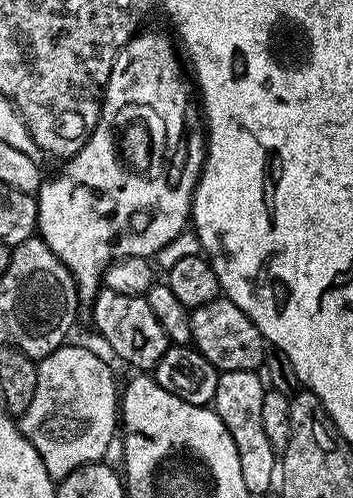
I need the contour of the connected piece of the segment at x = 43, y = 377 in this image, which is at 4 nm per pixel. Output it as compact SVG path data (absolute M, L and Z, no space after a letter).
M65 344L60 346L54 352L50 352L50 356L39 359L36 371L38 372L38 388L34 388L34 400L30 400L30 408L26 408L26 412L19 415L18 425L21 434L25 434L30 440L30 444L34 444L34 448L38 452L38 456L42 456L42 464L46 464L46 472L53 480L59 480L70 476L70 472L74 472L78 467L85 466L91 462L101 461L108 450L108 445L112 442L112 437L118 434L118 386L112 383L112 370L95 354L92 350L87 350L84 346L72 346L73 344Z

